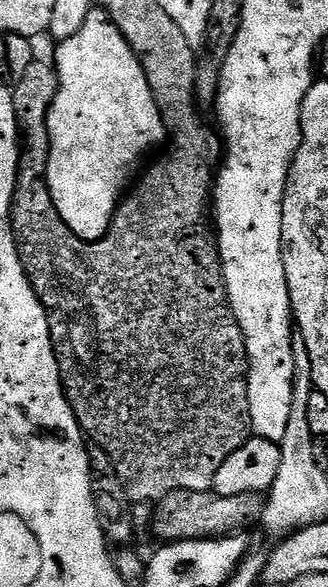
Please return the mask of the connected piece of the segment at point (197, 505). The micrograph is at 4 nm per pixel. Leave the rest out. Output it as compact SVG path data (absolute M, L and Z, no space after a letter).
M171 491L156 502L153 513L153 533L165 543L174 541L211 541L214 537L232 537L248 525L256 526L264 511L266 498L259 493L240 493L221 497L218 493L199 491Z

